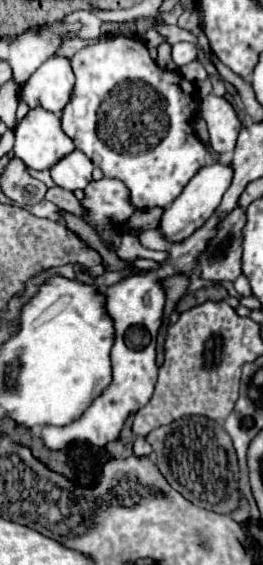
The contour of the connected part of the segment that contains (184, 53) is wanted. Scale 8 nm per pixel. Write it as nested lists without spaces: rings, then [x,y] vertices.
[[[175,43],[171,57],[173,57],[173,63],[177,65],[177,69],[181,69],[183,65],[197,59],[197,49],[193,43]]]

